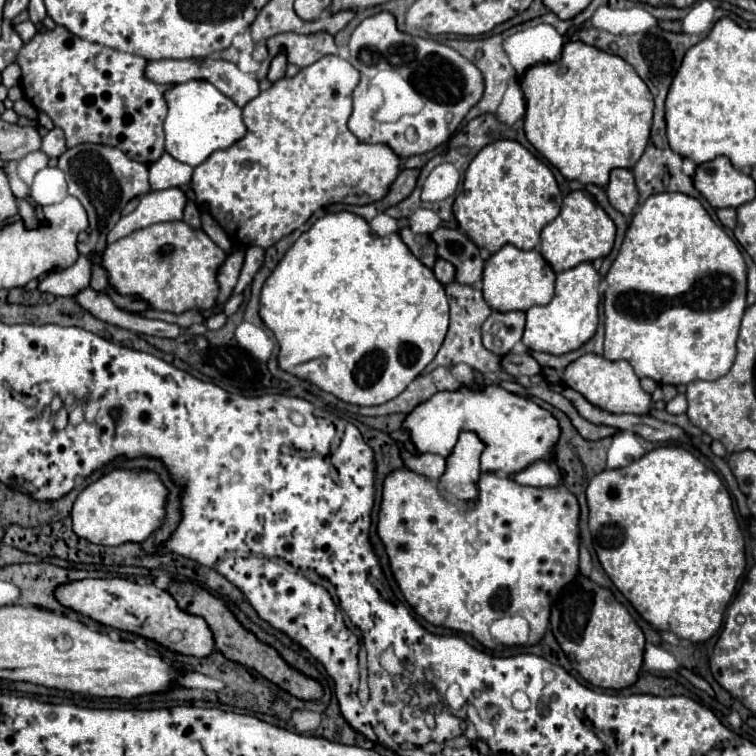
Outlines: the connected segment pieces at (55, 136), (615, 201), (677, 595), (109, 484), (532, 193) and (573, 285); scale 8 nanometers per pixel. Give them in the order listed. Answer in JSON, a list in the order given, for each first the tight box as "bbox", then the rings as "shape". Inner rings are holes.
[{"bbox":[42,127,66,157],"shape":[[[54,127],[48,131],[48,135],[42,139],[42,151],[48,157],[60,157],[66,151],[66,139],[60,127]]]},{"bbox":[606,169,638,215],"shape":[[[614,169],[610,173],[610,183],[606,187],[610,205],[618,209],[622,215],[632,215],[638,203],[638,191],[634,185],[634,175],[630,169]]]},{"bbox":[586,445,746,643],"shape":[[[664,445],[664,447],[656,447],[650,453],[646,453],[644,457],[640,457],[638,461],[632,461],[628,467],[622,469],[606,469],[598,475],[592,477],[592,481],[588,483],[586,489],[586,499],[588,499],[588,509],[590,509],[590,533],[594,537],[594,549],[598,555],[598,561],[602,563],[604,571],[608,573],[608,577],[612,579],[612,583],[620,589],[620,593],[634,605],[634,609],[642,615],[642,619],[646,619],[650,625],[654,625],[660,631],[670,631],[680,639],[688,639],[692,643],[700,643],[710,639],[722,625],[726,607],[733,598],[740,578],[746,572],[745,557],[745,540],[742,537],[742,529],[733,509],[732,497],[724,487],[722,479],[708,469],[698,457],[694,457],[688,449],[684,447],[676,447],[676,445]]]},{"bbox":[72,469,168,545],"shape":[[[112,469],[78,495],[72,507],[72,529],[78,537],[96,545],[142,543],[164,525],[168,493],[168,487],[154,471]]]},{"bbox":[454,139,562,253],"shape":[[[500,139],[486,145],[468,165],[462,191],[454,201],[460,229],[478,245],[496,253],[506,243],[518,249],[534,249],[540,231],[558,217],[562,193],[552,171],[518,141]]]},{"bbox":[522,263,600,355],"shape":[[[580,263],[572,269],[556,275],[556,295],[544,307],[530,307],[526,311],[526,331],[522,343],[530,351],[542,351],[550,355],[564,355],[582,347],[598,327],[598,303],[600,303],[600,275],[592,263]]]}]

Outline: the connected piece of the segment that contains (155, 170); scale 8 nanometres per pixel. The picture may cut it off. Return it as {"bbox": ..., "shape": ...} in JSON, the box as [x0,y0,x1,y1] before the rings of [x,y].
{"bbox":[150,153,192,191],"shape":[[[164,153],[158,161],[154,161],[150,165],[150,187],[152,187],[152,191],[182,187],[182,185],[190,183],[190,179],[192,179],[192,167],[176,161],[168,153]]]}

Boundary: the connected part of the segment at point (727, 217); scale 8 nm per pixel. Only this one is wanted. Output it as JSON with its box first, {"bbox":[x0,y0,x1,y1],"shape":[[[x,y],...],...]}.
{"bbox":[716,209,736,229],"shape":[[[718,209],[716,215],[718,215],[718,219],[720,219],[720,223],[724,227],[734,229],[734,225],[736,225],[736,209]]]}

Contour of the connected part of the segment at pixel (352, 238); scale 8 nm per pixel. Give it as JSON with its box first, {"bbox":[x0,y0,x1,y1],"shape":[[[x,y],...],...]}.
{"bbox":[260,211,448,406],"shape":[[[340,211],[340,213],[328,213],[326,217],[318,219],[286,251],[286,255],[282,257],[282,261],[276,265],[274,273],[266,279],[266,285],[262,287],[260,317],[266,323],[266,327],[276,335],[276,339],[280,343],[278,363],[280,363],[280,367],[284,371],[318,385],[326,393],[332,393],[332,395],[336,395],[338,399],[342,399],[346,403],[358,406],[378,406],[390,401],[390,399],[394,399],[398,393],[402,393],[408,387],[408,383],[414,377],[418,377],[422,373],[422,369],[436,357],[436,353],[438,353],[438,349],[440,349],[440,345],[444,341],[446,329],[448,329],[448,299],[446,299],[446,293],[444,293],[444,285],[440,285],[436,281],[432,269],[422,265],[410,253],[410,249],[404,245],[404,241],[400,239],[398,233],[394,233],[392,241],[388,245],[384,245],[380,235],[370,231],[370,225],[368,225],[366,219],[362,219],[362,217],[358,217],[358,215],[350,213],[350,211]]]}

